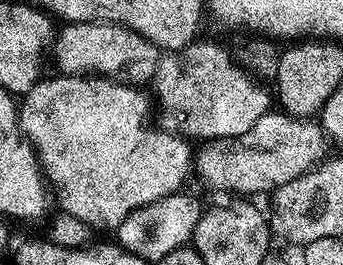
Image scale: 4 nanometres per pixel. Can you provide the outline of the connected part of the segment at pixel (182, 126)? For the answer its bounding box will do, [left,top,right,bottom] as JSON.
[155,40,270,140]

